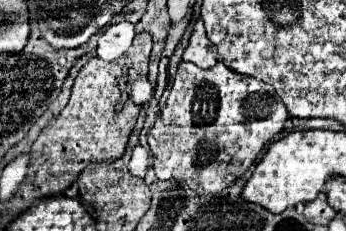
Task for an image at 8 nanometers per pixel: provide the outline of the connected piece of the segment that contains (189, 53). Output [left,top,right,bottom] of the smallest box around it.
[182,21,218,69]

